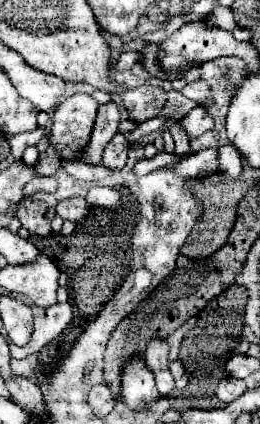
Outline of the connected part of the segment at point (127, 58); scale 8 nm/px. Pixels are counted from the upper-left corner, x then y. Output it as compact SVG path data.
M127 51L127 53L121 53L121 57L115 61L115 69L119 71L125 71L125 69L131 69L139 59L139 51Z

